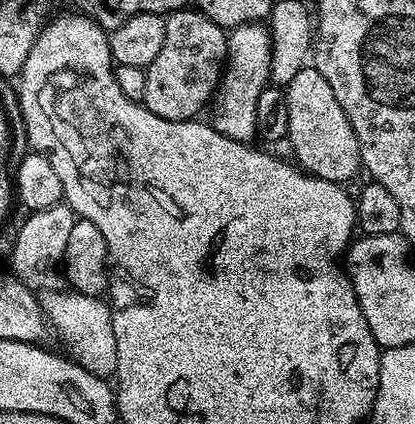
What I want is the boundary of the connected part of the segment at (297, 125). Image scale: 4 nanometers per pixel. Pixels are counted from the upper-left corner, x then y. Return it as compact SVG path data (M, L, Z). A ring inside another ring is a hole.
M305 64L287 84L284 95L290 114L286 142L287 145L292 145L291 157L306 174L322 180L348 184L362 170L358 136L354 136L354 128L346 112L342 112L342 104L338 104L334 88L326 84L326 76L322 76L322 72L318 72L315 65Z

